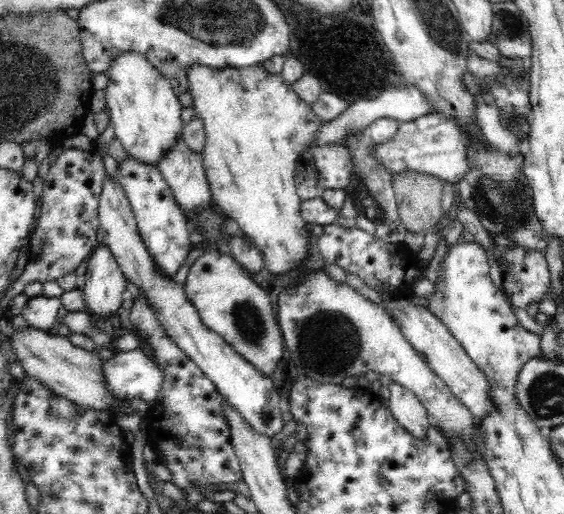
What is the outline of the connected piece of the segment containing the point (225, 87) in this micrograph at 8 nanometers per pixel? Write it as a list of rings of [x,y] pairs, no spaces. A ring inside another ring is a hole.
[[[262,62],[247,67],[208,67],[202,63],[190,63],[190,66],[185,70],[185,79],[187,80],[186,88],[188,94],[194,101],[194,116],[203,122],[205,132],[205,143],[203,149],[199,152],[205,170],[205,177],[211,194],[211,202],[221,210],[227,217],[236,220],[238,226],[247,234],[253,241],[255,246],[262,253],[262,258],[269,260],[270,274],[286,274],[288,270],[296,270],[300,266],[300,262],[306,258],[309,252],[309,243],[313,240],[313,236],[307,233],[306,222],[302,220],[299,206],[301,198],[298,196],[296,183],[293,179],[295,162],[298,157],[306,150],[306,146],[310,146],[312,142],[318,140],[318,134],[322,130],[325,122],[313,109],[312,105],[305,102],[296,94],[292,88],[292,83],[286,81],[282,73],[272,73],[264,69]]]

